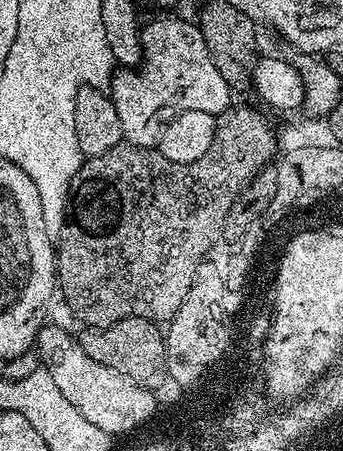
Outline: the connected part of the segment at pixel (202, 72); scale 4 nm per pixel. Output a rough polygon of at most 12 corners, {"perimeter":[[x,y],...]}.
{"perimeter":[[199,26],[140,28],[140,65],[110,94],[124,139],[155,148],[187,111],[219,116],[233,88]]}

